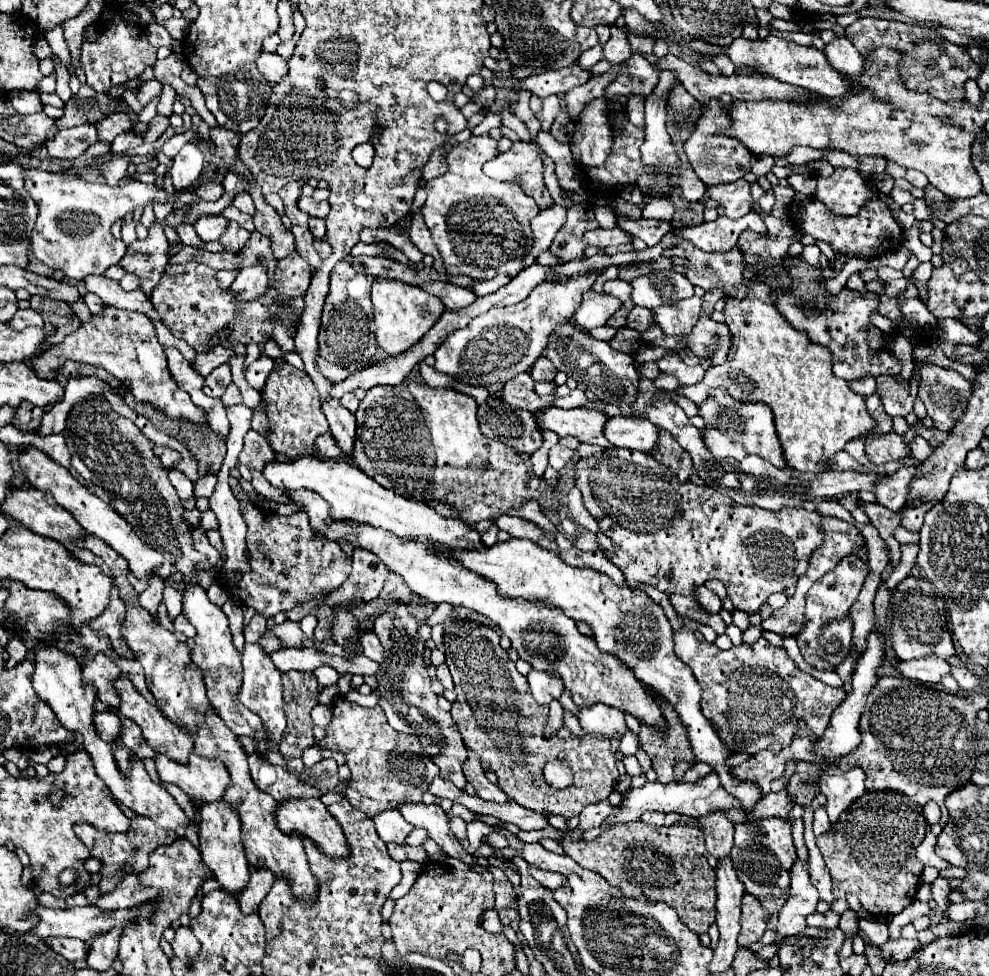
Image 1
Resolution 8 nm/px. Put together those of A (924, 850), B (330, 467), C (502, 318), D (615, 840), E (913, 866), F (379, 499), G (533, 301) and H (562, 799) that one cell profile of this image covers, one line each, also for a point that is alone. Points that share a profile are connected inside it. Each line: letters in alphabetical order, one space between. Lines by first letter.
A
B F
C G
D
E
H

